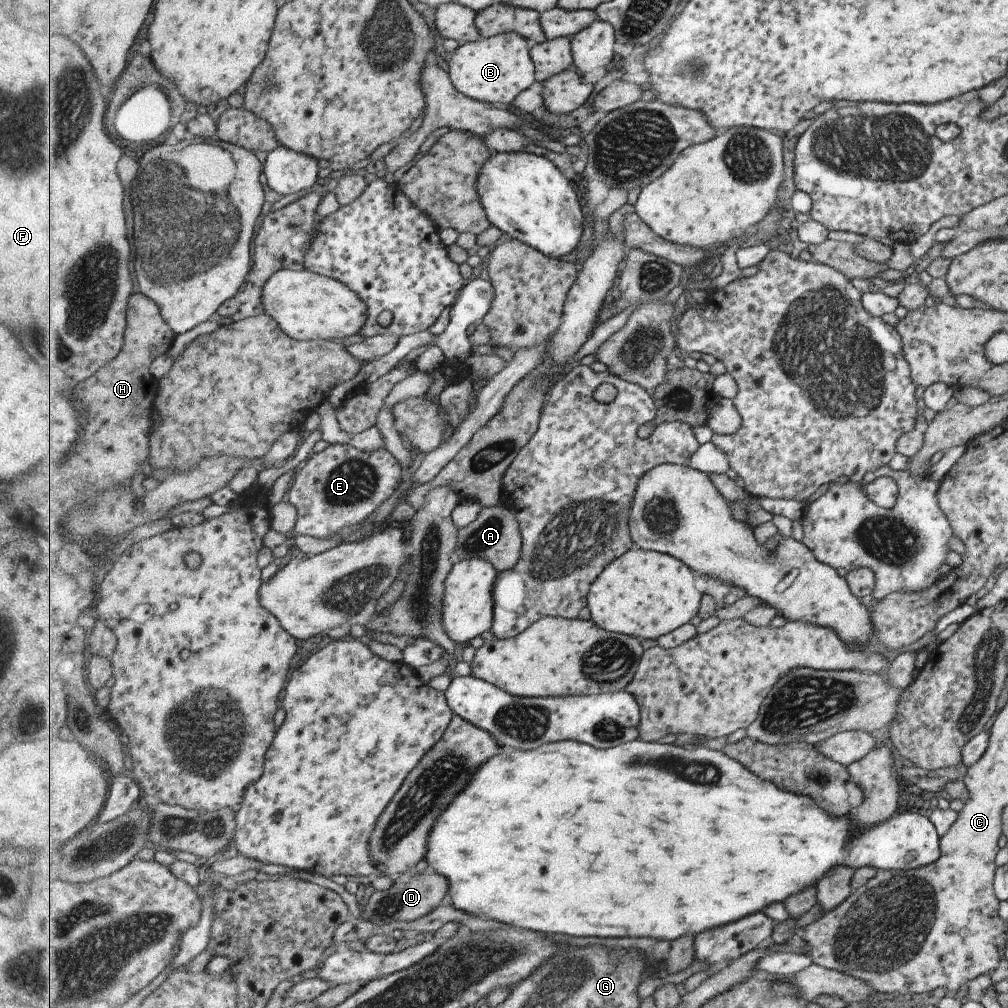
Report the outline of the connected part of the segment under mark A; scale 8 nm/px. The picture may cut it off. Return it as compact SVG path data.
M499 504L494 507L483 507L479 518L473 524L459 528L457 536L457 546L453 555L457 560L471 560L472 558L482 558L490 560L491 564L501 573L510 571L519 564L522 559L523 537L519 519L515 513L506 505Z

